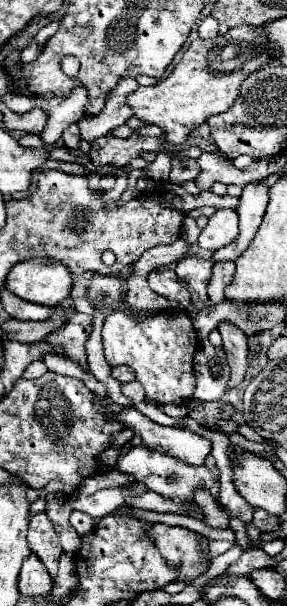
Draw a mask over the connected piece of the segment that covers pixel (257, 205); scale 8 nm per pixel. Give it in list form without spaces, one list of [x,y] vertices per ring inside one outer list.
[[[252,182],[252,184],[244,186],[244,192],[240,196],[240,204],[236,208],[236,214],[240,218],[240,234],[230,246],[216,250],[212,254],[212,262],[222,262],[222,260],[234,262],[246,252],[246,248],[254,240],[256,230],[262,222],[262,216],[266,212],[266,204],[268,204],[268,186],[260,186],[260,182]]]

